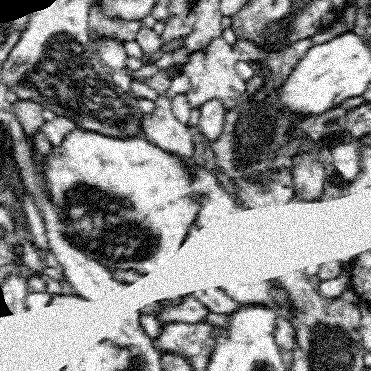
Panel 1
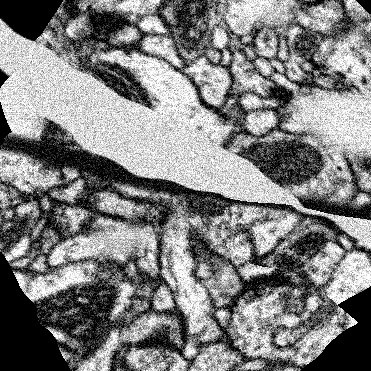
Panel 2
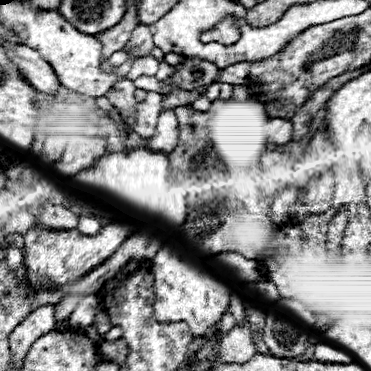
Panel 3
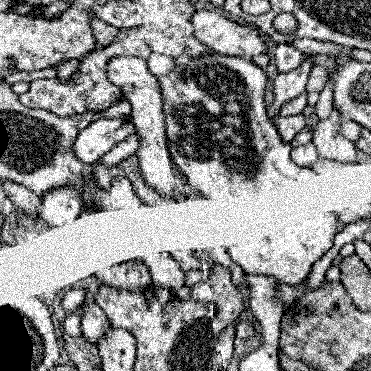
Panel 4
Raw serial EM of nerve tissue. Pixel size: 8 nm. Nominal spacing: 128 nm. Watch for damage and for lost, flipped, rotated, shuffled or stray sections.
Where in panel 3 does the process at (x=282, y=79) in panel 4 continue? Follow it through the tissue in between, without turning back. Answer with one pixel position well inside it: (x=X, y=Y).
(x=41, y=73)

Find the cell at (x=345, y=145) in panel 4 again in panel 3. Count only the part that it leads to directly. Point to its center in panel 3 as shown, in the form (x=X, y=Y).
(x=76, y=57)

